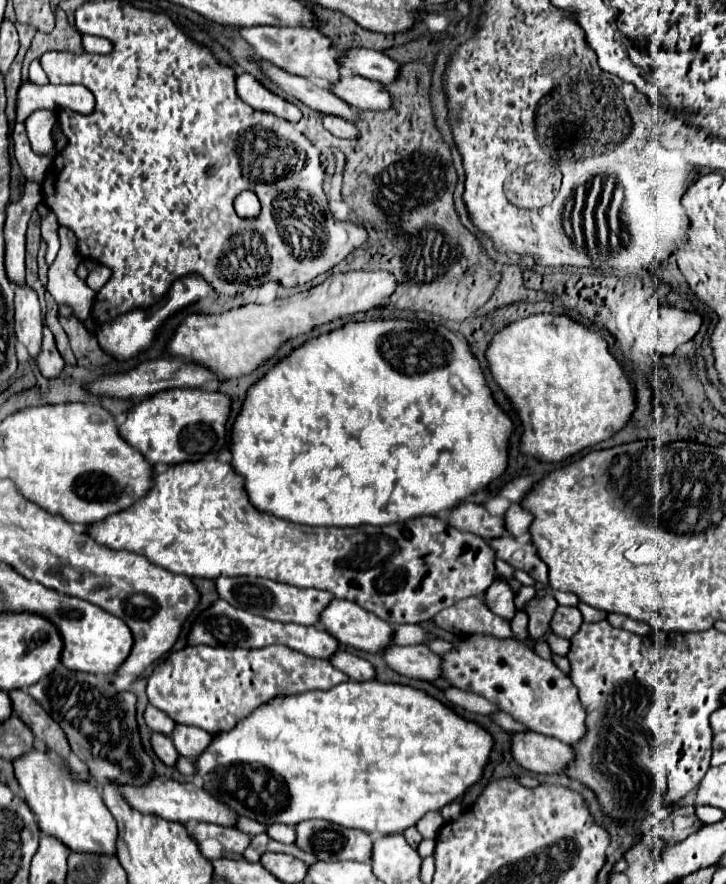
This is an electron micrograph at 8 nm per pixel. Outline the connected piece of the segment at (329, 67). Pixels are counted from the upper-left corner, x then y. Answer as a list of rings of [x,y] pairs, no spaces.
[[[255,25],[251,29],[239,29],[241,37],[253,47],[253,51],[273,65],[301,77],[319,77],[329,83],[335,83],[339,79],[339,63],[333,55],[331,41],[319,33],[313,27],[271,27],[271,25]]]

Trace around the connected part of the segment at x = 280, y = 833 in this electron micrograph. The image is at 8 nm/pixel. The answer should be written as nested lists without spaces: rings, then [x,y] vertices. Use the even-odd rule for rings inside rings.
[[[271,825],[271,827],[267,827],[267,835],[271,839],[287,843],[287,845],[291,845],[295,841],[295,829],[289,825]]]

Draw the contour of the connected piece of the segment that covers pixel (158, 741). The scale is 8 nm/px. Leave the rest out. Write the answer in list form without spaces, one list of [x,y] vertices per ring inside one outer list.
[[[151,733],[151,747],[155,751],[155,755],[165,763],[165,765],[175,765],[177,761],[177,751],[173,747],[171,737],[163,735],[163,733]]]

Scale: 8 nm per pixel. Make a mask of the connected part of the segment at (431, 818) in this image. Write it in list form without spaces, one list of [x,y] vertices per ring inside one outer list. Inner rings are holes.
[[[427,813],[425,817],[421,817],[419,821],[417,821],[417,831],[423,835],[423,837],[431,837],[431,839],[435,839],[437,837],[437,833],[439,833],[439,829],[443,827],[443,823],[445,823],[445,819],[441,817],[441,813]]]

